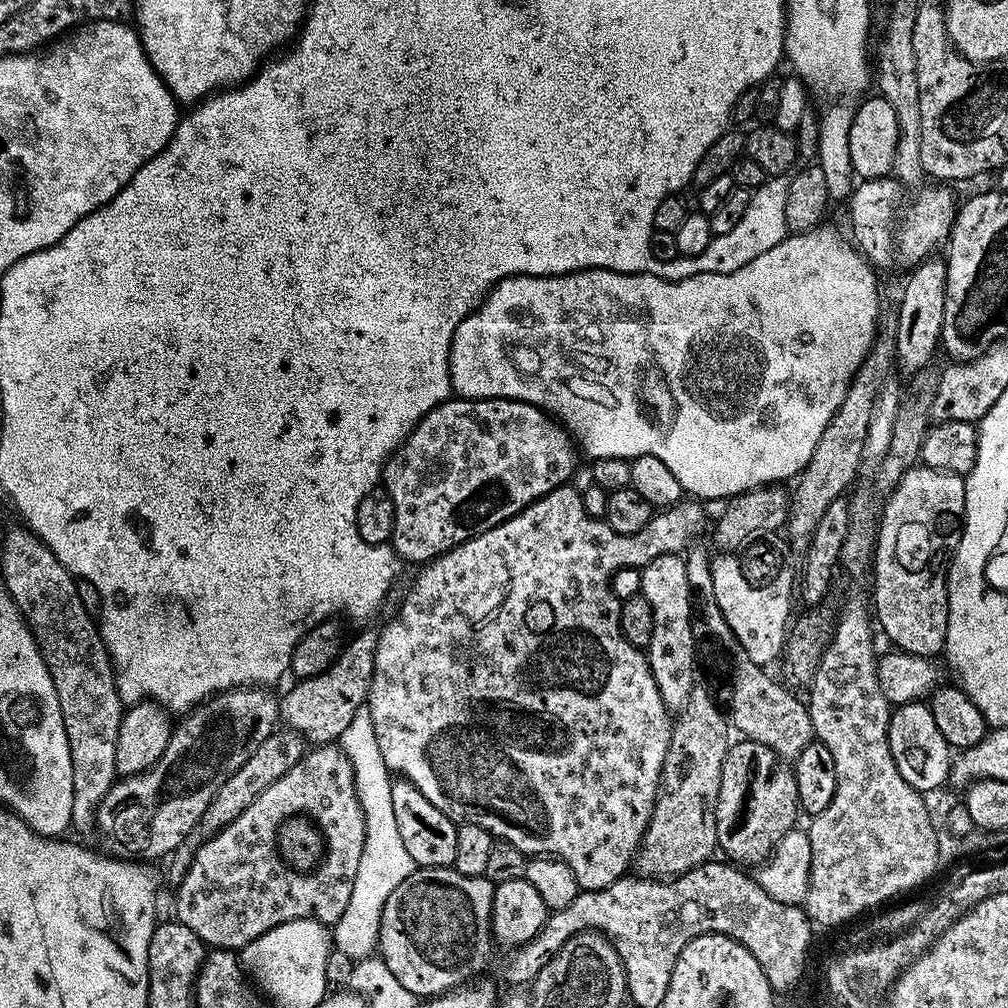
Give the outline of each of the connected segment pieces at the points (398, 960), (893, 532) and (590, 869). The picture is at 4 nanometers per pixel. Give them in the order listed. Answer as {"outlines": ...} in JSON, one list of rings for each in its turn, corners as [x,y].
{"outlines":[[[[451,866],[446,868],[416,868],[415,871],[409,874],[409,876],[397,886],[397,889],[385,899],[385,906],[381,912],[380,920],[378,956],[381,960],[384,960],[386,966],[389,967],[390,973],[394,974],[395,978],[398,978],[398,982],[417,998],[443,996],[445,992],[451,992],[452,989],[459,988],[469,983],[473,978],[479,977],[481,973],[483,973],[480,971],[487,966],[488,959],[492,956],[492,948],[494,949],[492,907],[494,906],[495,893],[496,885],[493,884],[492,881],[487,880],[484,876],[458,874],[458,870]]],[[[917,466],[907,472],[898,482],[898,486],[883,501],[882,511],[878,516],[878,531],[876,534],[876,550],[874,553],[874,572],[876,568],[876,589],[873,590],[872,596],[876,599],[876,608],[874,604],[874,620],[880,628],[893,640],[895,647],[902,652],[909,652],[915,656],[927,656],[936,658],[943,653],[944,635],[948,629],[948,594],[946,569],[950,564],[950,553],[959,544],[960,532],[964,526],[964,507],[966,506],[966,486],[964,485],[965,477],[954,472],[939,472],[936,468],[925,468]]],[[[561,486],[555,488],[553,492],[547,492],[540,500],[535,500],[533,504],[527,504],[518,514],[514,514],[506,522],[502,522],[496,528],[486,530],[482,534],[478,534],[474,538],[470,538],[466,542],[462,542],[457,548],[452,548],[449,552],[444,552],[441,556],[437,556],[434,560],[429,560],[419,569],[420,572],[416,576],[416,581],[408,588],[408,593],[404,596],[404,601],[400,604],[400,609],[396,612],[396,617],[385,626],[379,629],[376,637],[376,649],[374,650],[374,674],[370,682],[370,690],[366,705],[370,710],[371,721],[374,722],[374,735],[378,740],[378,747],[382,752],[382,758],[392,774],[399,774],[403,779],[409,780],[425,798],[430,798],[430,802],[434,802],[434,806],[438,806],[438,810],[442,810],[442,814],[446,814],[451,820],[457,822],[467,822],[482,826],[482,830],[486,830],[493,838],[509,840],[514,846],[518,846],[518,850],[524,852],[528,858],[555,858],[566,862],[566,866],[570,866],[570,870],[576,875],[576,881],[581,890],[585,892],[593,892],[594,890],[602,890],[606,886],[610,886],[615,880],[620,880],[633,867],[636,859],[636,851],[640,848],[640,840],[644,836],[646,826],[652,817],[652,811],[656,805],[656,793],[660,791],[660,776],[664,773],[664,763],[666,762],[666,754],[670,746],[670,738],[672,737],[673,717],[670,715],[670,709],[664,704],[662,694],[659,692],[659,686],[656,684],[655,674],[652,673],[652,667],[648,662],[648,657],[641,649],[631,646],[623,646],[624,648],[615,648],[612,644],[625,643],[622,634],[622,626],[620,625],[620,602],[619,597],[612,592],[612,576],[616,571],[623,568],[642,569],[645,563],[655,558],[658,553],[656,547],[656,536],[668,540],[662,545],[663,551],[683,553],[690,544],[697,539],[696,536],[704,528],[706,523],[706,515],[703,507],[695,499],[684,498],[679,502],[657,511],[653,515],[651,524],[648,525],[645,532],[638,534],[618,534],[607,520],[598,517],[591,517],[586,512],[583,504],[581,489],[573,486]]]]}

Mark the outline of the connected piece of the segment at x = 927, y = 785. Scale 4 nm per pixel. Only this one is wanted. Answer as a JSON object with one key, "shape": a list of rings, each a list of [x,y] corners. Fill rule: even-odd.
{"shape":[[[927,703],[899,705],[890,718],[888,741],[890,754],[898,766],[898,774],[902,774],[902,778],[906,778],[906,782],[910,782],[910,786],[914,786],[917,792],[929,794],[946,784],[954,756],[946,738],[942,738],[938,722],[934,722],[934,714]]]}

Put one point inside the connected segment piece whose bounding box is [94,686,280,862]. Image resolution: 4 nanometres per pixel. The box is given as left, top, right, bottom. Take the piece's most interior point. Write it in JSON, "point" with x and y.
{"point":[147,815]}

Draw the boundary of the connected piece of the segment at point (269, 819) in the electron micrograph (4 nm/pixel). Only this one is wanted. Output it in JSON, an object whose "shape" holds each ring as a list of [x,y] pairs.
{"shape":[[[336,744],[313,747],[311,750],[305,751],[301,760],[291,766],[290,770],[282,775],[282,778],[278,778],[276,782],[267,786],[258,798],[254,798],[254,802],[250,803],[246,810],[242,810],[242,814],[238,814],[232,822],[202,845],[194,856],[190,870],[186,872],[180,886],[175,889],[175,919],[190,926],[190,930],[194,930],[194,934],[198,934],[200,941],[212,950],[241,950],[254,939],[258,939],[260,935],[266,934],[271,928],[294,919],[312,919],[325,926],[333,926],[342,918],[343,911],[350,904],[350,894],[353,893],[354,878],[357,877],[358,864],[362,857],[365,841],[366,826],[364,825],[362,806],[359,798],[356,797],[355,774],[351,762]]]}

